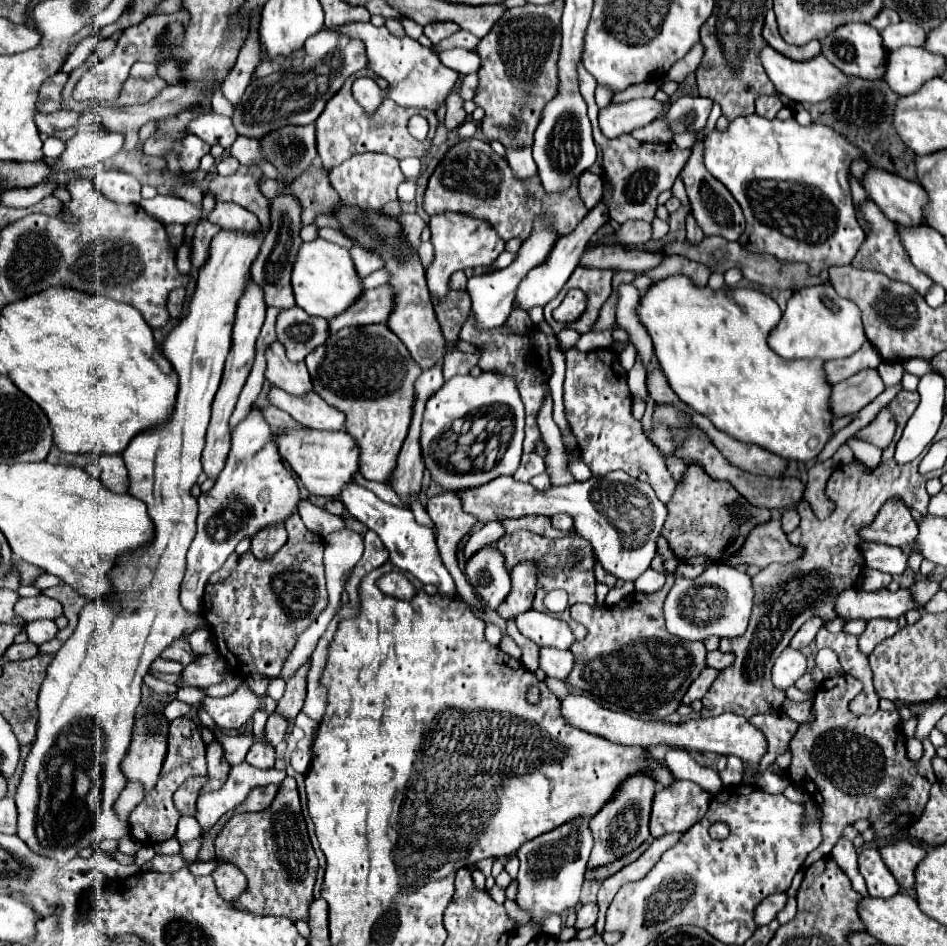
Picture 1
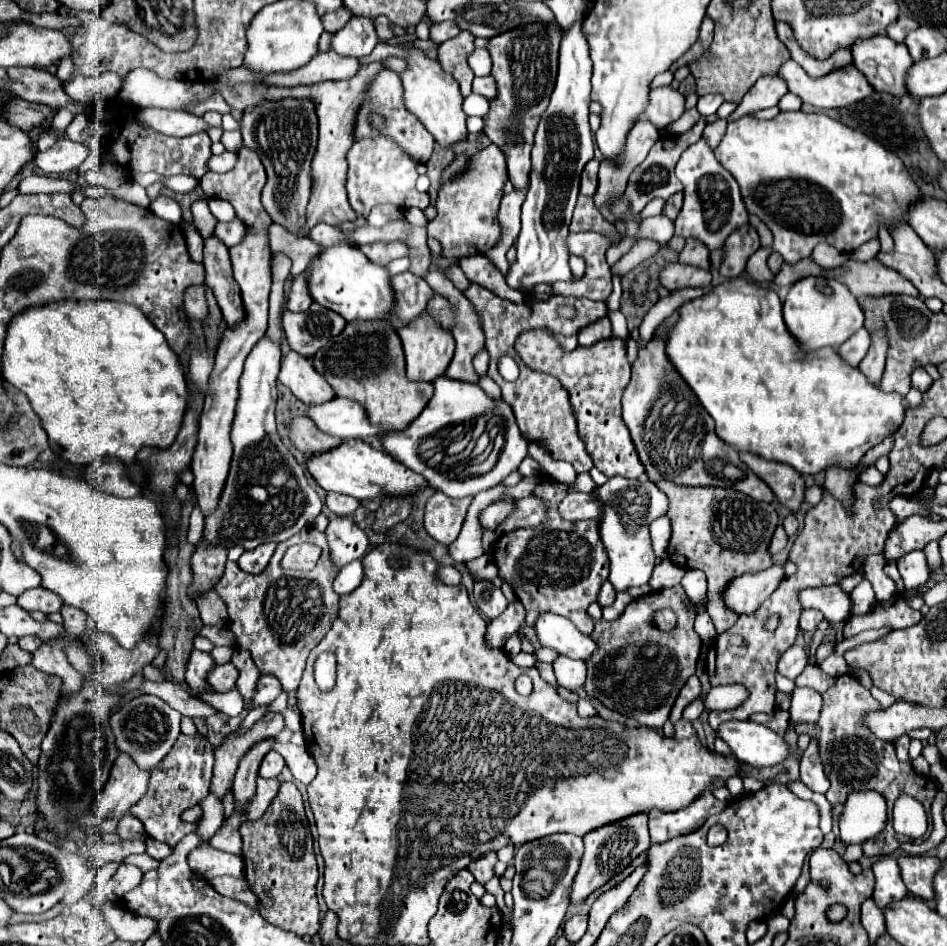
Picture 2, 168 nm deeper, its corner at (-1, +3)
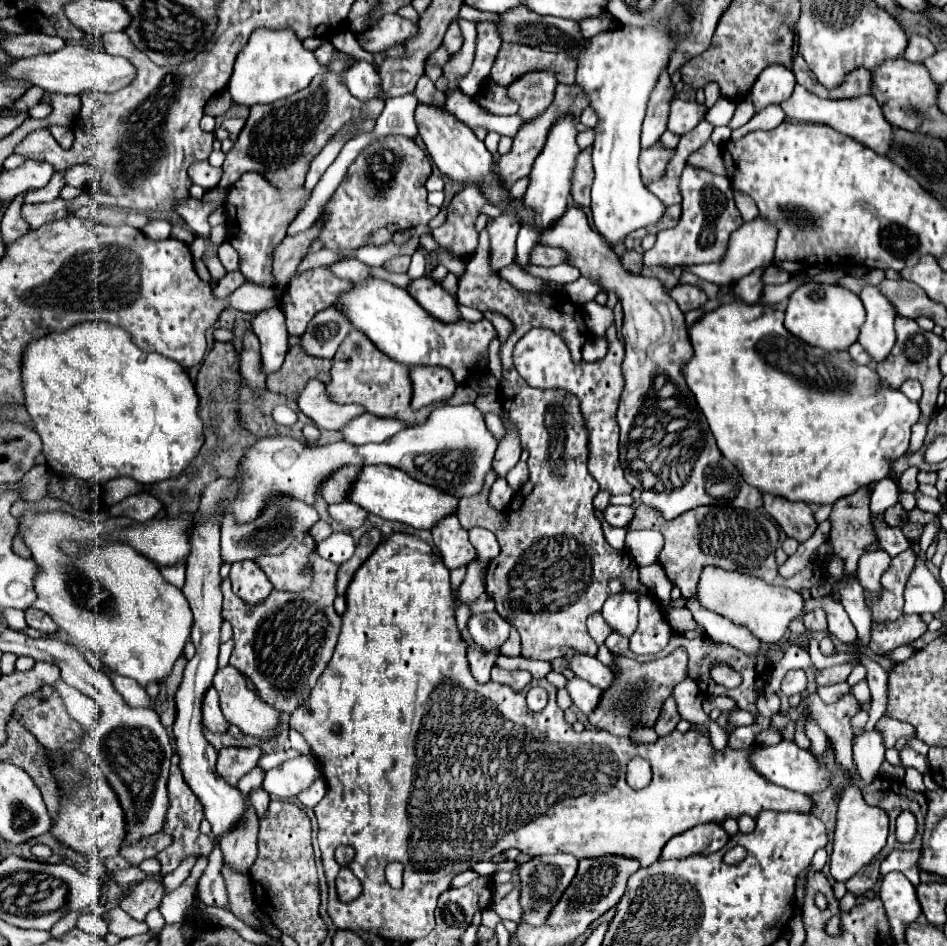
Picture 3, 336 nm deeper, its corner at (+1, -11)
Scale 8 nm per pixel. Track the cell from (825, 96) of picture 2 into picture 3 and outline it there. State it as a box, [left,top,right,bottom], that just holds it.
[782,84,892,156]

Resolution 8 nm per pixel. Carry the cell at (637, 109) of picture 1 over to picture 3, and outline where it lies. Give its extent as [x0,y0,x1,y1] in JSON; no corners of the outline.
[668,98,708,136]

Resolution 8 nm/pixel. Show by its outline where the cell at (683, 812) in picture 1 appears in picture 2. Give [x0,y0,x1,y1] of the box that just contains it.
[648,790,724,844]

